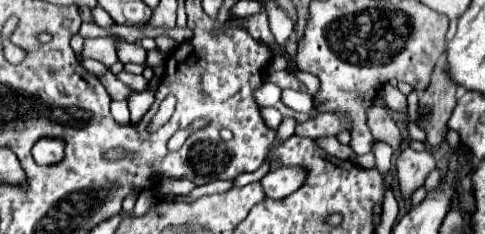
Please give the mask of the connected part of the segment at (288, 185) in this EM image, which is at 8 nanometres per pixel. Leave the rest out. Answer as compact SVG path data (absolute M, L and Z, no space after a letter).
M279 167L277 171L269 171L261 185L265 189L265 195L271 199L283 199L291 193L295 193L307 179L307 171L299 167Z

